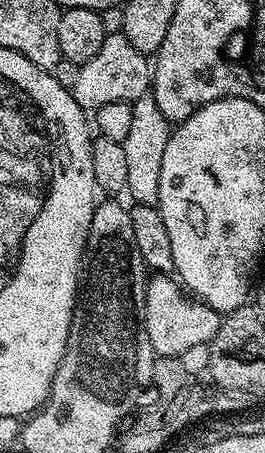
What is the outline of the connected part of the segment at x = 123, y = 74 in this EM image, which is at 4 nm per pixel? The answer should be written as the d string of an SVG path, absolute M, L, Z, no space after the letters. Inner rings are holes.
M120 32L107 33L104 44L100 44L100 52L92 56L92 60L81 63L80 72L72 91L76 104L87 112L104 108L104 104L117 102L134 103L137 98L147 97L152 90L152 62L147 55L136 52L128 36Z

